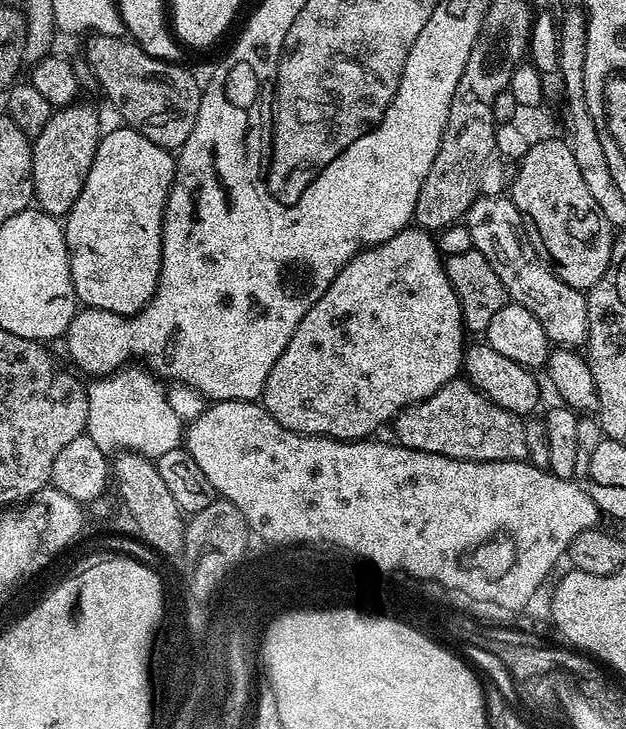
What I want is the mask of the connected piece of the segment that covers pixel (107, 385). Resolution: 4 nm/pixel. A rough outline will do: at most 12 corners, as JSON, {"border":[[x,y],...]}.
{"border":[[145,367],[87,381],[86,434],[155,462],[186,424]]}

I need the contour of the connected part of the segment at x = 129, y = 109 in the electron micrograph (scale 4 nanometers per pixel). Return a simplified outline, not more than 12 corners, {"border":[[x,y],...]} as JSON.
{"border":[[88,37],[84,56],[121,121],[179,150],[201,81],[131,38]]}

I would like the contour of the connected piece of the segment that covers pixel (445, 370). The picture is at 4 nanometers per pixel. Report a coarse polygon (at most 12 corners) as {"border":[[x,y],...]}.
{"border":[[431,231],[342,266],[262,403],[362,440],[461,375]]}

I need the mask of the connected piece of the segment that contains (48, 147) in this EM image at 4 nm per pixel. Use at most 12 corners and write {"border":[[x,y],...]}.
{"border":[[55,109],[32,140],[32,195],[67,217],[102,137],[99,114]]}

